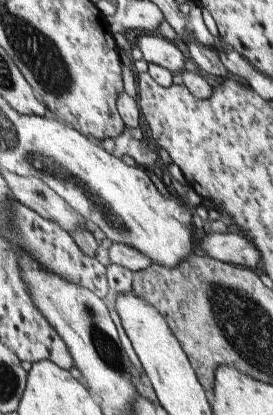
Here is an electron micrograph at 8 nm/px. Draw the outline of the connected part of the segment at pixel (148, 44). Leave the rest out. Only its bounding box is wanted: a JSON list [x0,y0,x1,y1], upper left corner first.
[136,33,185,72]

